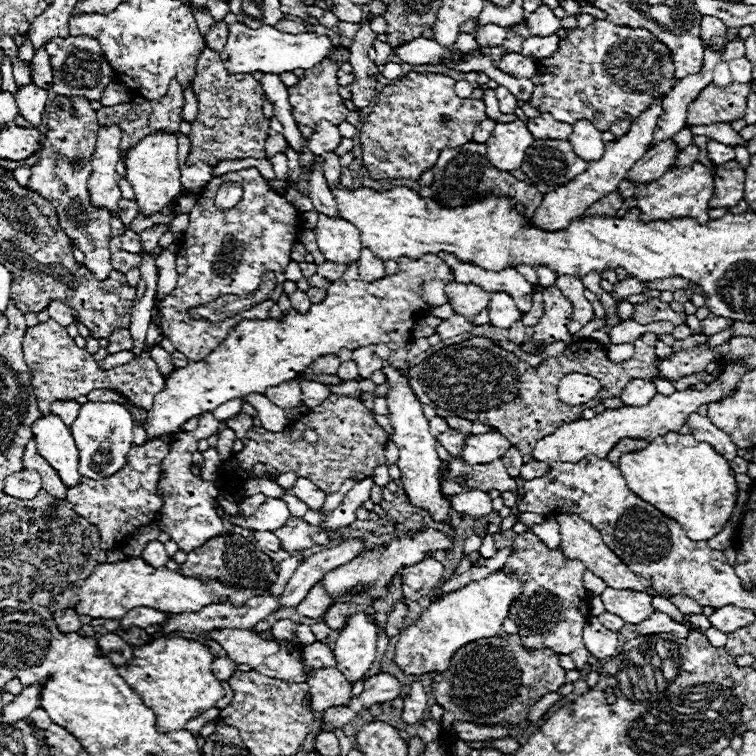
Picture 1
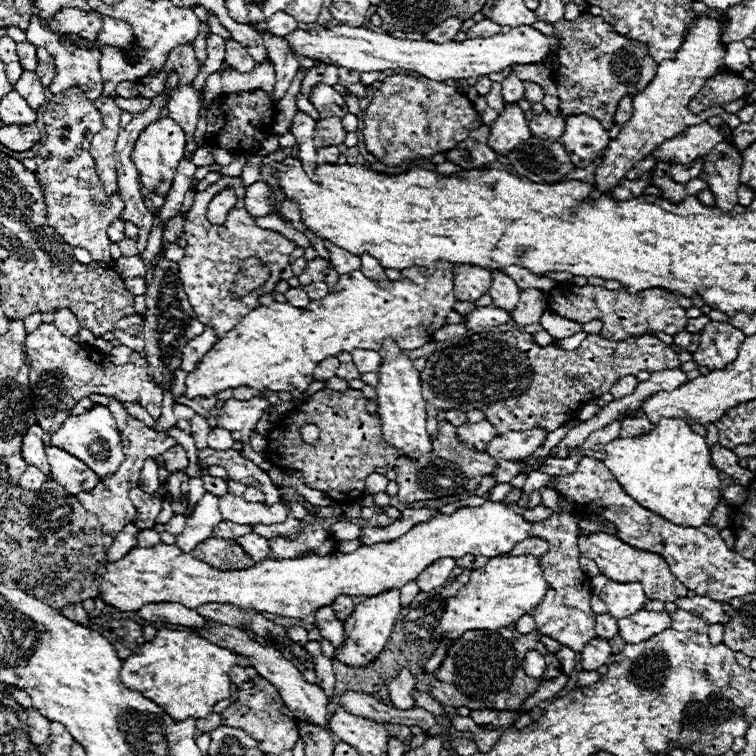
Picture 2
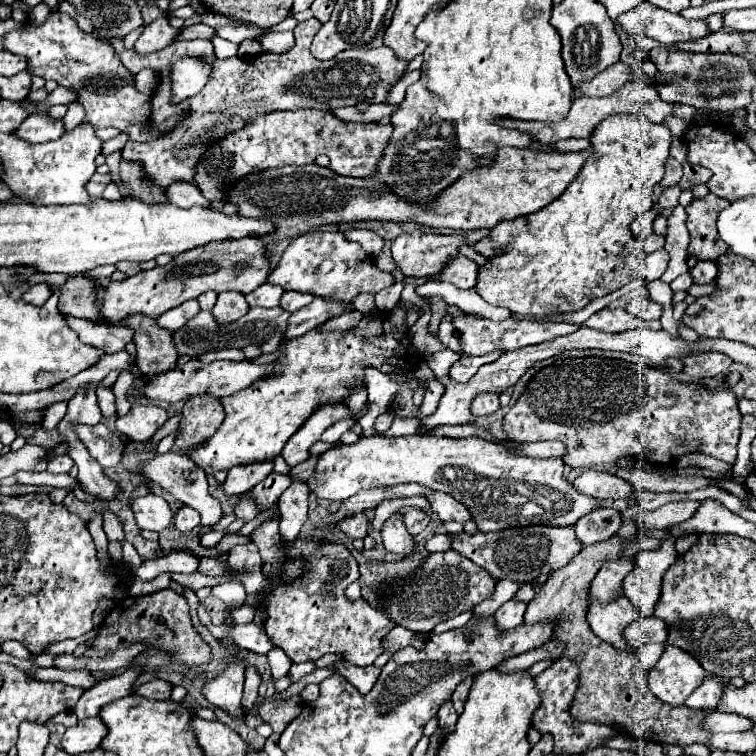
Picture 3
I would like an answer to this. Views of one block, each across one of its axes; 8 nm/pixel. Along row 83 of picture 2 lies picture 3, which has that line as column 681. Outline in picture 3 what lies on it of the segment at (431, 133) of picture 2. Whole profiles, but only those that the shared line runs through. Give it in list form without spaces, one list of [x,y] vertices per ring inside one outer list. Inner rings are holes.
[[[588,356],[538,370],[506,414],[506,424],[512,424],[510,440],[558,440],[566,446],[566,466],[588,468],[640,454],[656,464],[670,464],[702,444],[700,452],[734,464],[740,418],[730,390],[706,392],[694,382],[672,380],[652,366]]]

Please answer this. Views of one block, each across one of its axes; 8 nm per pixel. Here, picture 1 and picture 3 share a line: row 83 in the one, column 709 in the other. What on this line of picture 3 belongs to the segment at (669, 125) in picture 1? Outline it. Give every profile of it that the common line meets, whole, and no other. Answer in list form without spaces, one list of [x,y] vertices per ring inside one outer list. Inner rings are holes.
[[[706,676],[704,682],[690,694],[690,698],[686,700],[686,706],[692,710],[714,712],[720,700],[720,692],[722,692],[720,680],[722,680],[720,676]]]

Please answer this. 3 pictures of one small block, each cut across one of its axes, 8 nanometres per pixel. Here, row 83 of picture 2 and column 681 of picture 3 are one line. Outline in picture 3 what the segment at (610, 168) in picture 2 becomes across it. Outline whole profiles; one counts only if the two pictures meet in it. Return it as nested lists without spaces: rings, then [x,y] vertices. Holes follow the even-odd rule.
[[[664,646],[664,654],[648,672],[652,694],[670,706],[682,706],[684,700],[704,680],[704,668],[688,652]]]

